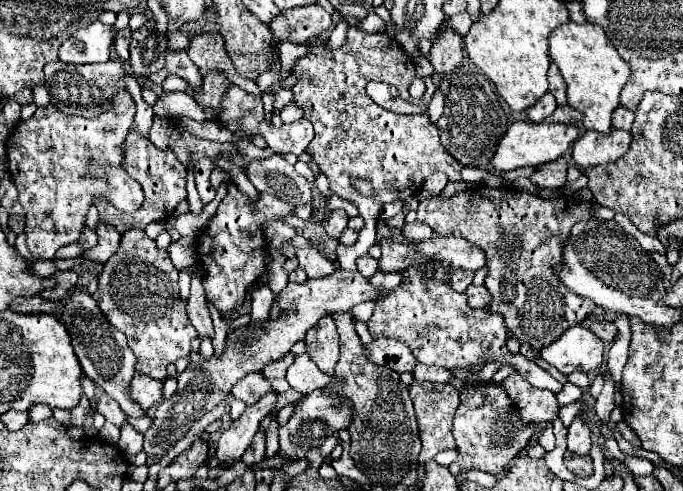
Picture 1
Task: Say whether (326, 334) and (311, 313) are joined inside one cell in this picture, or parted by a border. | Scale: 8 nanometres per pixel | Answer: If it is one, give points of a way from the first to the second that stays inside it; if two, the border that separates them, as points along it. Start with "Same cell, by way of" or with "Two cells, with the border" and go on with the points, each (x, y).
Two cells, with the border (303, 340), (308, 330), (311, 330), (314, 326), (316, 326), (316, 324), (318, 324), (318, 322), (321, 319), (325, 319), (329, 315), (331, 315)

